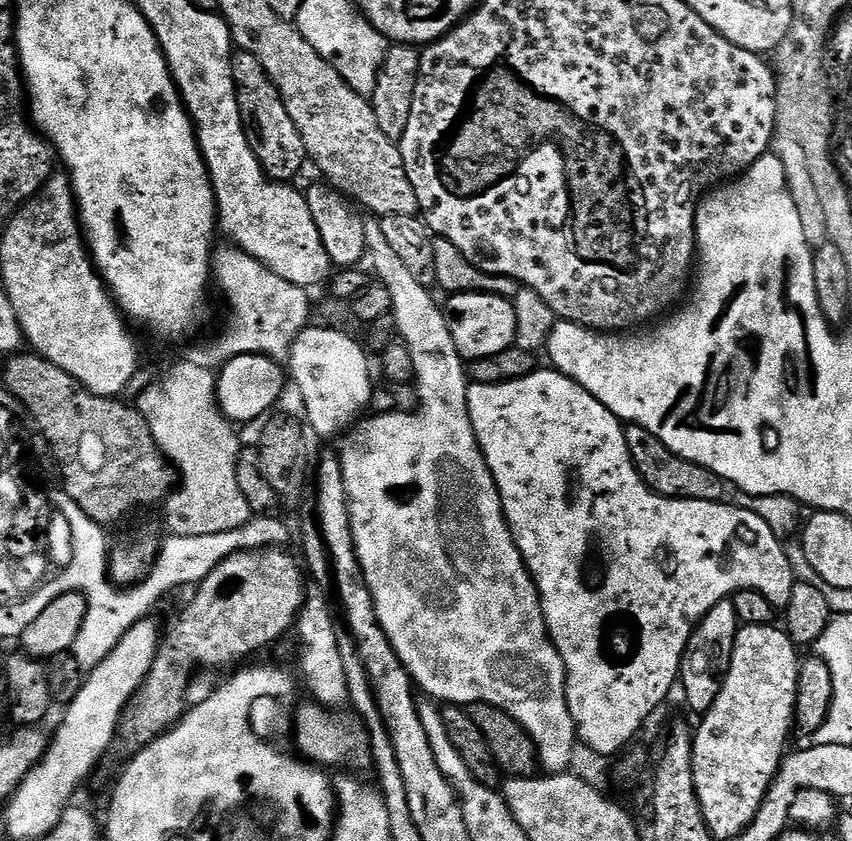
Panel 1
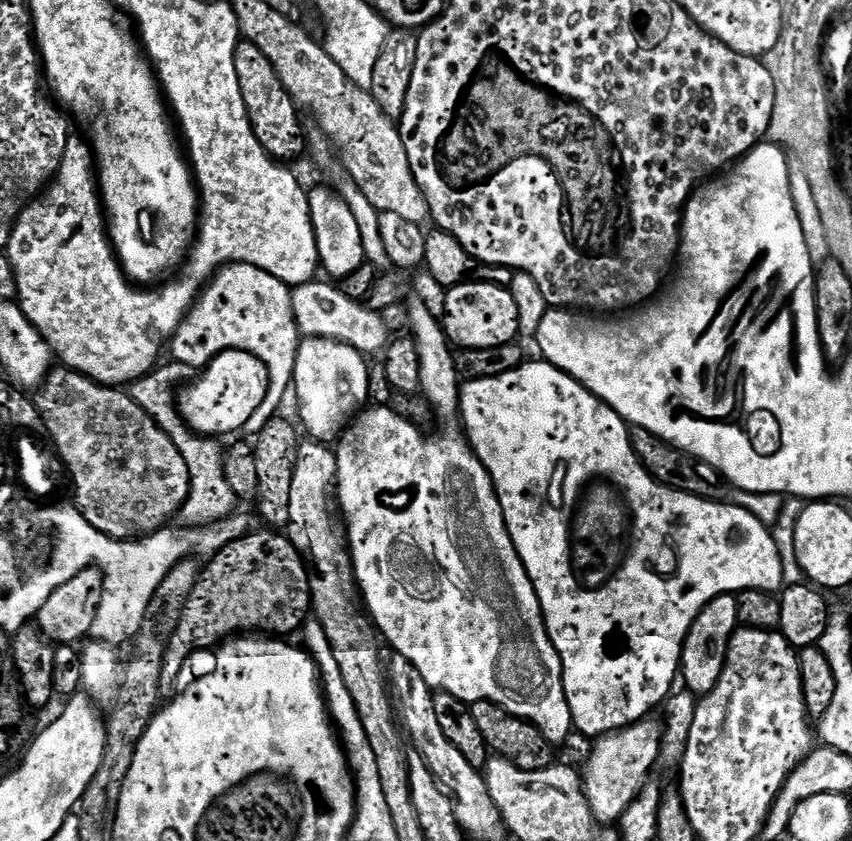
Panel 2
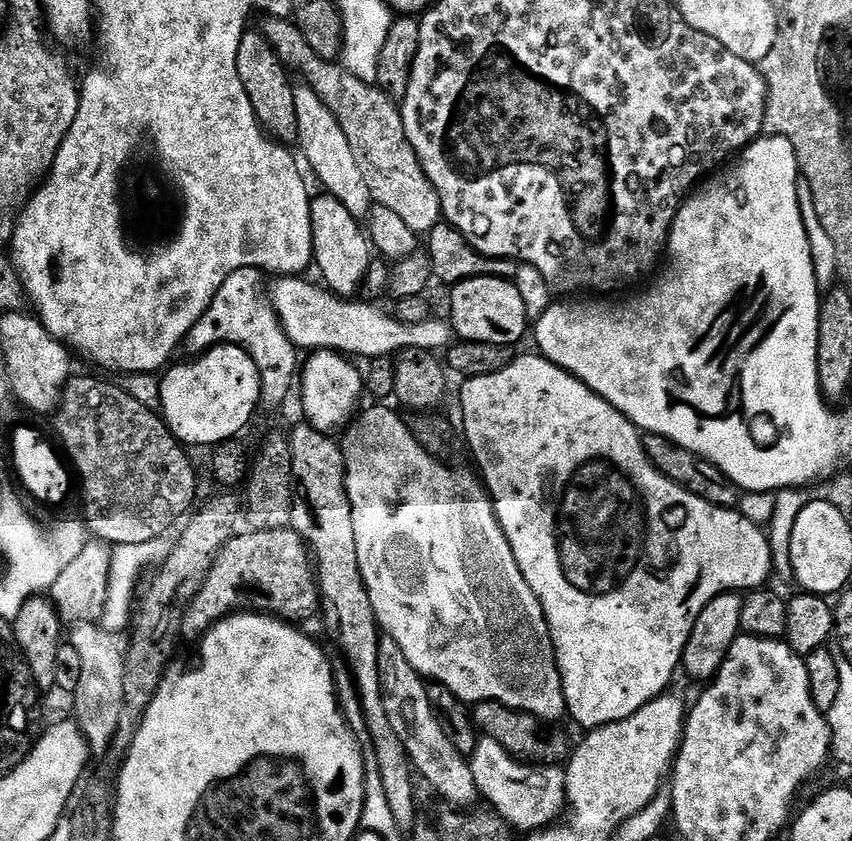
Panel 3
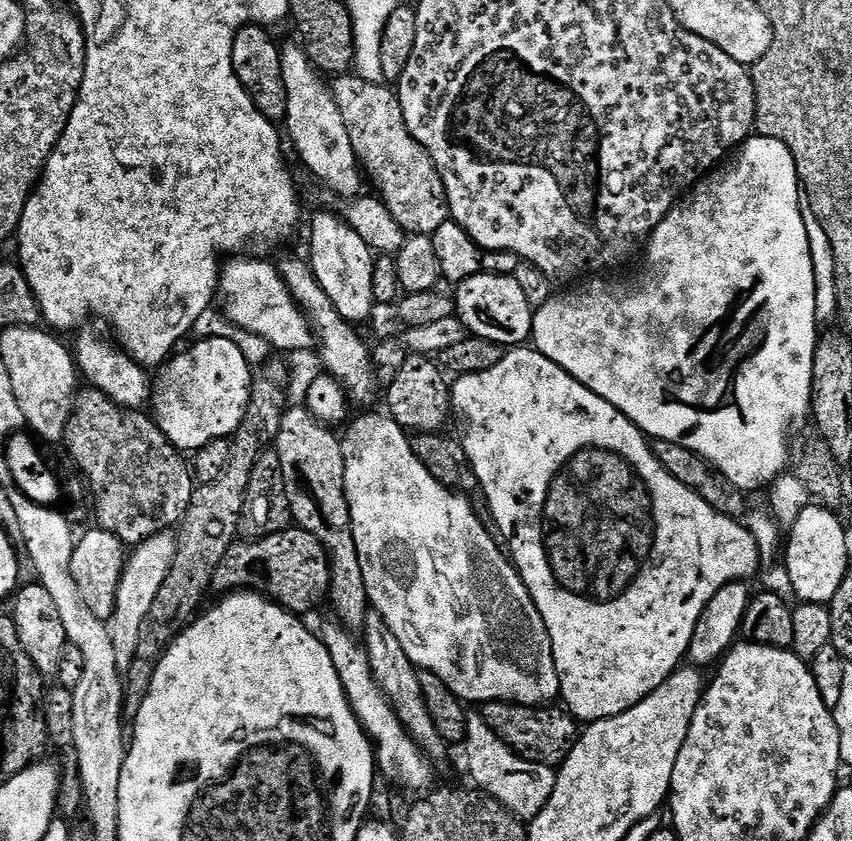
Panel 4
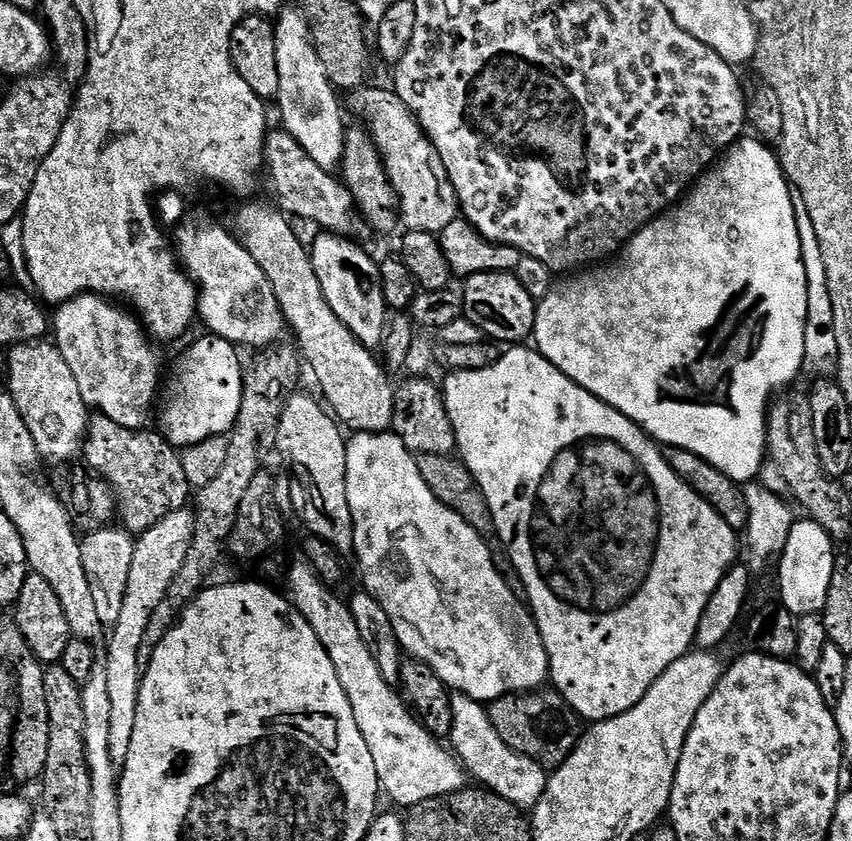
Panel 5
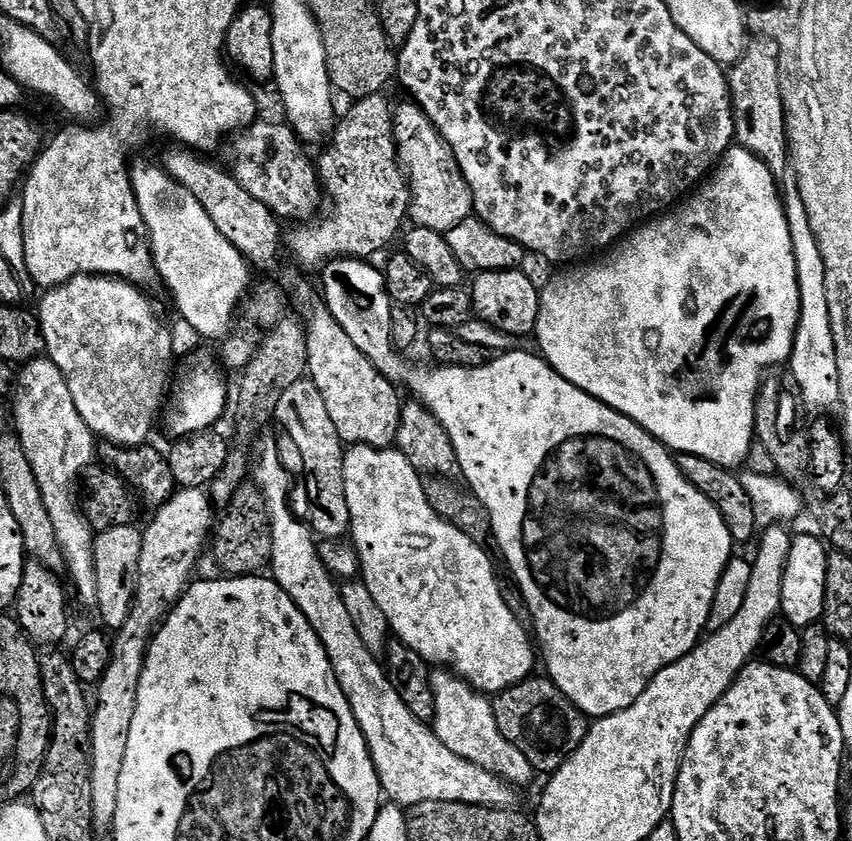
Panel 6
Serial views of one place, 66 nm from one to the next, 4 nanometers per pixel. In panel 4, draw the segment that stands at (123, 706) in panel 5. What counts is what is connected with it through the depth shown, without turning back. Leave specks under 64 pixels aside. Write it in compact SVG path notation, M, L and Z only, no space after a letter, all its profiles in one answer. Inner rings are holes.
M162 531L151 536L144 542L135 545L125 561L117 598L115 611L109 628L113 639L114 655L117 657L118 668L127 672L135 658L141 625L158 596L158 592L172 566L177 550L177 535L173 531Z

